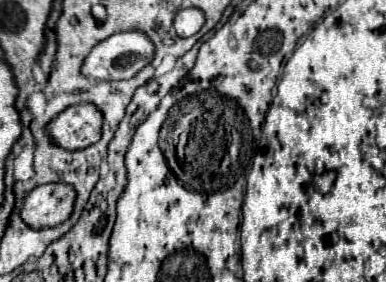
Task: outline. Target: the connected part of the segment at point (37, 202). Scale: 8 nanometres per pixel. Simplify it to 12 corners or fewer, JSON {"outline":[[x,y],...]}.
{"outline":[[36,186],[20,216],[34,230],[70,218],[76,190]]}

